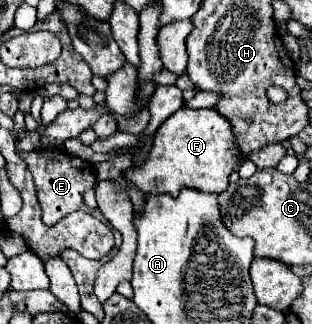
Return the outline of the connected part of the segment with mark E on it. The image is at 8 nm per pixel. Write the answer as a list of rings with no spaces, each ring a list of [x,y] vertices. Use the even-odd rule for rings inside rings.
[[[35,149],[35,151],[21,151],[21,157],[25,159],[25,163],[29,165],[29,171],[33,173],[35,179],[35,187],[37,187],[37,197],[39,197],[39,205],[43,209],[43,223],[45,225],[55,225],[57,221],[61,221],[63,217],[67,217],[73,211],[87,211],[98,219],[106,220],[98,208],[92,210],[85,205],[83,195],[85,191],[93,189],[97,183],[97,177],[93,173],[93,165],[73,157],[65,151],[59,149]]]

